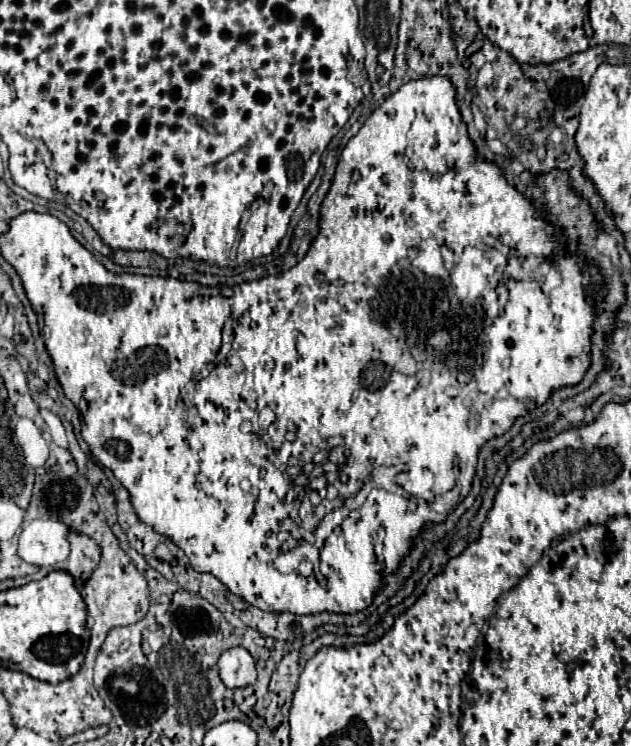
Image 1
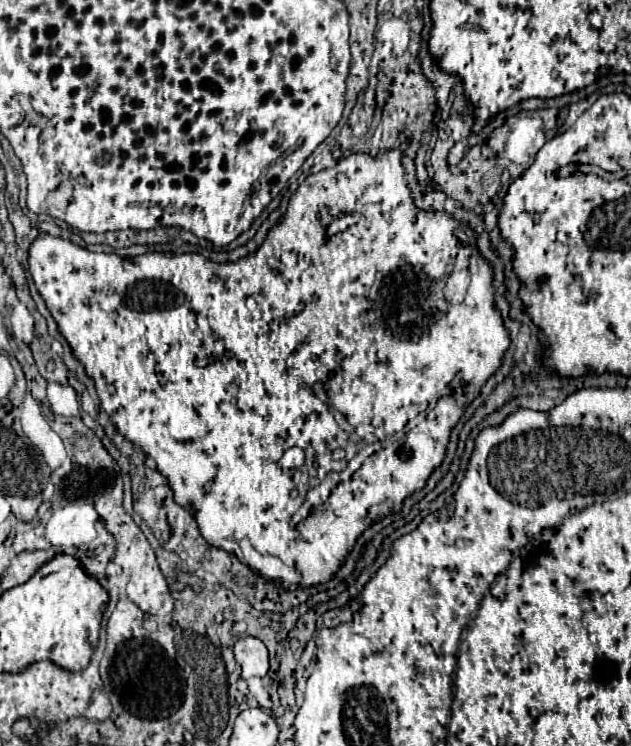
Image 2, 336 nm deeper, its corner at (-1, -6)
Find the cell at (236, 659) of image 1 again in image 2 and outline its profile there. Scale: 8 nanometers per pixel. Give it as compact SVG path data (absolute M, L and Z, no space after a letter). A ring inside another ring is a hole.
M246 636L240 638L234 644L234 656L236 662L242 666L242 676L252 678L252 676L266 676L268 674L268 650L260 638Z

